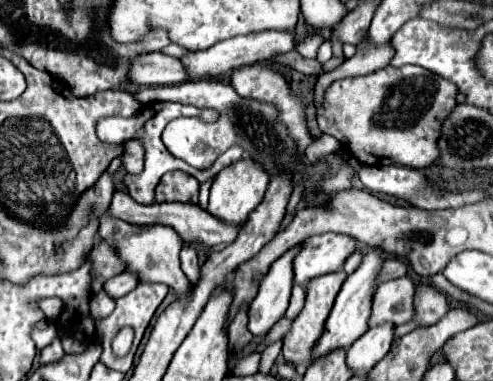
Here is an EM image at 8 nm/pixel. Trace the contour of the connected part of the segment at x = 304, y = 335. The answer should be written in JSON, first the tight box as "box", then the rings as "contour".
{"box":[283,271,347,363],"contour":[[[335,271],[335,273],[327,273],[315,279],[309,279],[309,283],[305,285],[307,289],[307,297],[305,297],[305,307],[301,309],[301,313],[297,315],[297,319],[293,321],[291,329],[285,333],[283,337],[283,357],[291,363],[309,363],[309,349],[313,345],[313,341],[317,341],[317,337],[321,335],[325,317],[329,315],[329,309],[333,307],[333,301],[345,281],[347,273],[345,271]]]}

